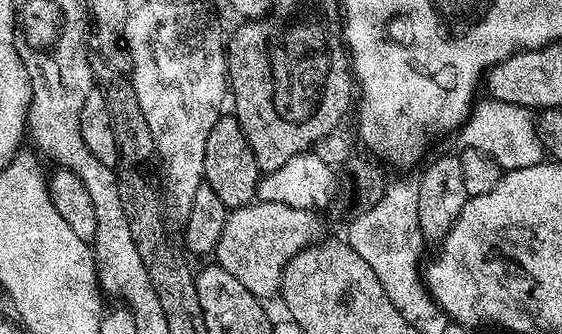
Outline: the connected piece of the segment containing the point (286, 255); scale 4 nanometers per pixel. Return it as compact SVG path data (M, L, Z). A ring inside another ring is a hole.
M254 200L247 206L230 209L225 216L219 244L215 251L216 265L222 266L247 292L269 300L281 289L285 266L301 250L324 239L325 226L313 210L300 210L287 204Z

